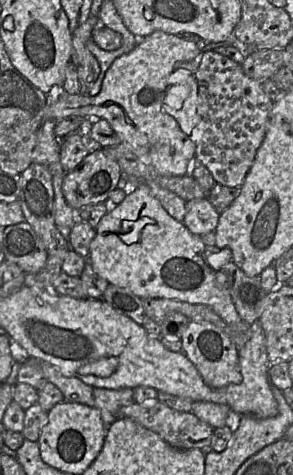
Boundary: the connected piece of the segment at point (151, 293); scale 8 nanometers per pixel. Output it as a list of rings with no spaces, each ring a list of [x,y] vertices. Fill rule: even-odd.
[[[140,183],[121,203],[107,212],[95,229],[96,235],[90,244],[86,260],[109,284],[125,288],[142,299],[166,298],[206,305],[229,324],[242,321],[232,301],[230,290],[217,281],[218,272],[205,261],[206,245],[201,236],[193,234],[183,222],[171,217],[145,183]]]

